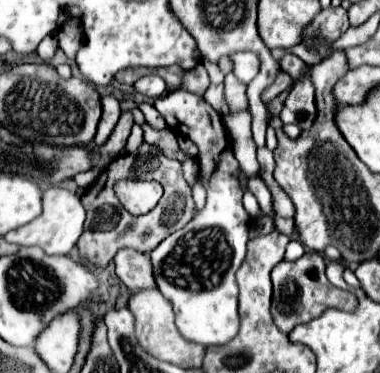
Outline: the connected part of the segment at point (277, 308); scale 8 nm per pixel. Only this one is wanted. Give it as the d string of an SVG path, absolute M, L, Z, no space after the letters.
M307 251L297 261L281 261L279 265L273 267L271 281L273 281L271 315L273 315L275 325L285 333L289 333L299 323L307 323L319 317L329 307L351 311L357 305L357 299L353 293L331 285L331 281L325 275L325 259L317 251Z

